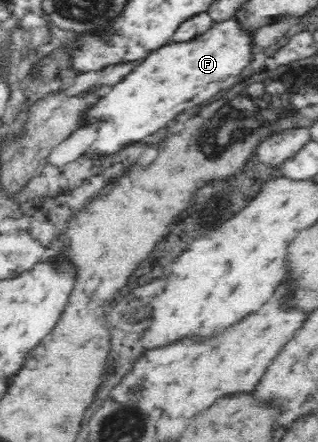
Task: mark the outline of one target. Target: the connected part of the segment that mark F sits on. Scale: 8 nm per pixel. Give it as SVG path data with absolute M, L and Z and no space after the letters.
M228 18L226 22L214 22L192 42L168 42L154 48L139 61L133 72L111 86L110 92L87 110L83 122L87 118L102 120L97 139L88 148L87 156L116 152L122 146L156 132L182 110L210 100L224 88L224 82L230 76L238 76L252 62L252 42L254 34L244 30L238 18Z

